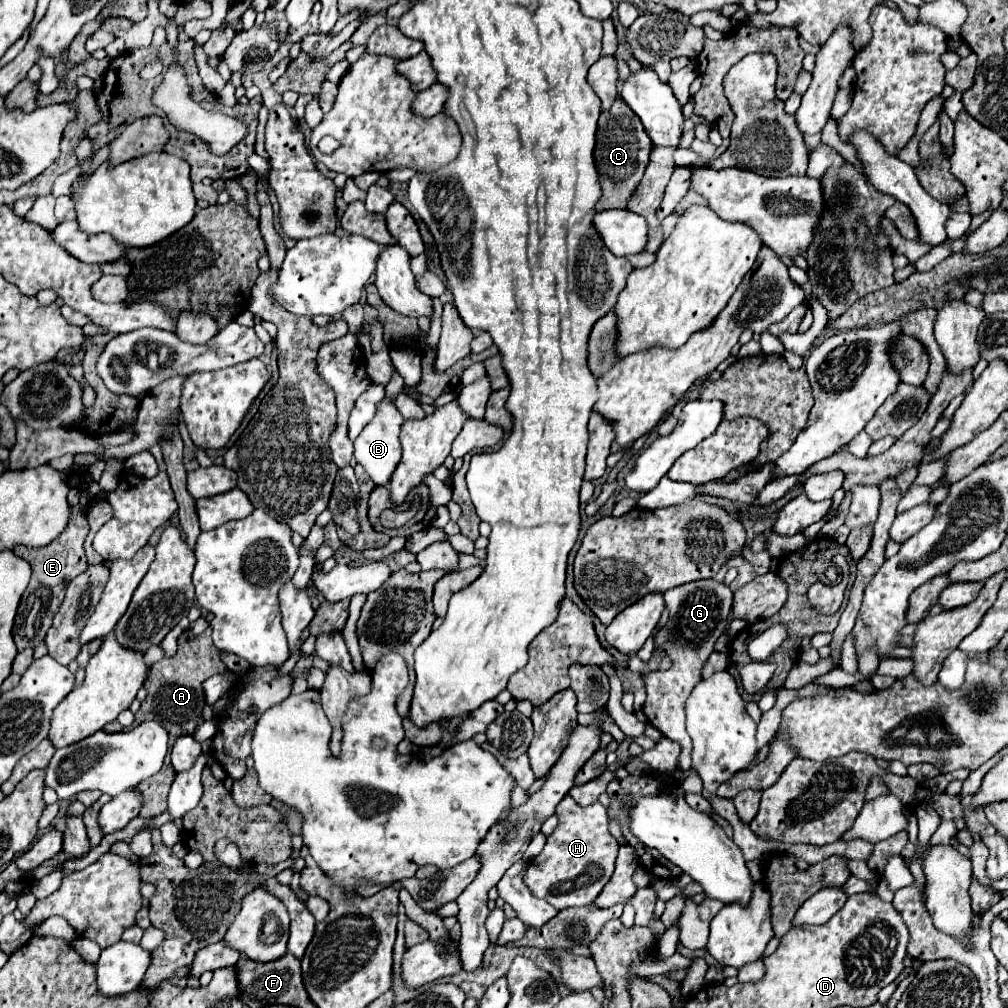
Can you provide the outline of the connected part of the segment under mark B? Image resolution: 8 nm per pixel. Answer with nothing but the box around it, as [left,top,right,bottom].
[354,373,404,485]

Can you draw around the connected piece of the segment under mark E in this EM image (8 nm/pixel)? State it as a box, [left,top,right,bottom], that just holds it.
[14,501,88,651]

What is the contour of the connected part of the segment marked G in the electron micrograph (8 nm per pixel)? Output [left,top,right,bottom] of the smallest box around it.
[640,579,732,771]

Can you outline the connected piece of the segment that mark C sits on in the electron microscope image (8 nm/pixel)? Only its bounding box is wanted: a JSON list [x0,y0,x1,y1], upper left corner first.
[596,99,652,211]

